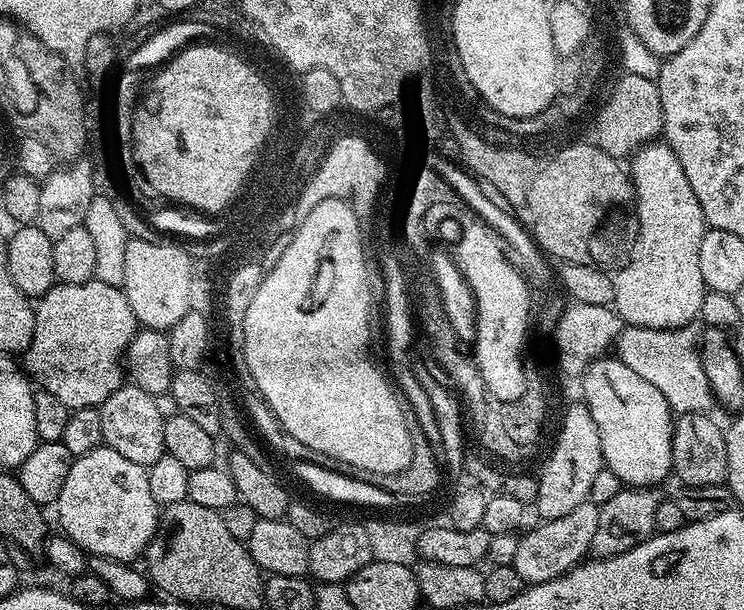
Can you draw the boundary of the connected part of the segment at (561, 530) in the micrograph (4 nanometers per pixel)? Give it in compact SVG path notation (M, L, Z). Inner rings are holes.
M585 502L579 504L574 510L570 510L570 514L566 514L562 518L537 523L537 528L530 529L531 527L529 527L520 536L518 550L514 553L512 563L512 568L518 570L525 585L550 582L581 563L592 552L594 533L598 530L599 513L599 504Z

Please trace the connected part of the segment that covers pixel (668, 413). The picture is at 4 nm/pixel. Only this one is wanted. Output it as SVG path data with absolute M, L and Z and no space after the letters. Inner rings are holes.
M617 358L595 360L585 370L583 404L590 410L590 416L598 426L598 438L602 442L604 467L618 474L621 485L629 488L655 488L663 485L667 476L673 475L672 470L672 425L674 413L666 398L657 387L650 385L639 374L634 374L629 366Z

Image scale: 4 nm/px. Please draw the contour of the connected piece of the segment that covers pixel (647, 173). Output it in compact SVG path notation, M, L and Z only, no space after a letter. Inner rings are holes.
M663 142L637 150L637 158L630 164L630 179L637 238L629 260L612 276L612 304L625 325L660 331L684 328L699 317L706 291L698 266L698 249L706 231L702 206L694 198L694 189L674 150Z

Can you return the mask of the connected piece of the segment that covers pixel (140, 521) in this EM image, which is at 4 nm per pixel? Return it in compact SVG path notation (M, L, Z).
M107 446L73 459L54 508L60 511L59 531L89 557L136 562L147 553L148 543L160 527L161 509L154 502L154 494L150 494L147 467L130 462Z

